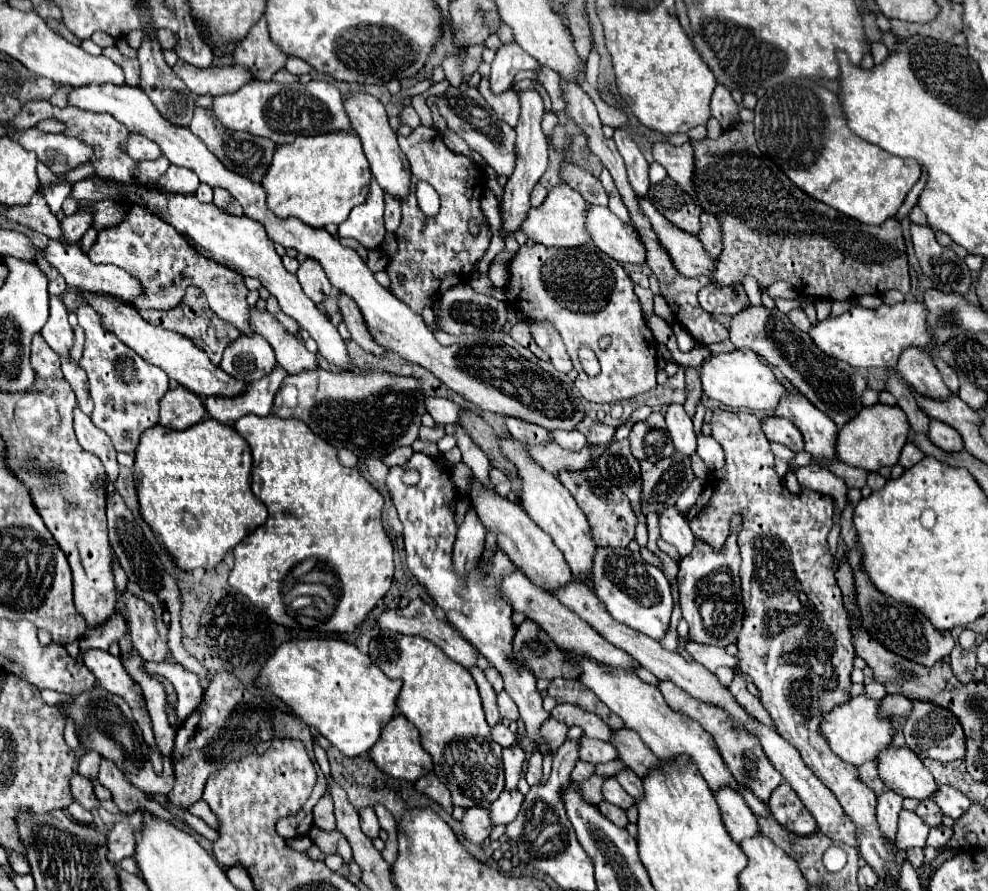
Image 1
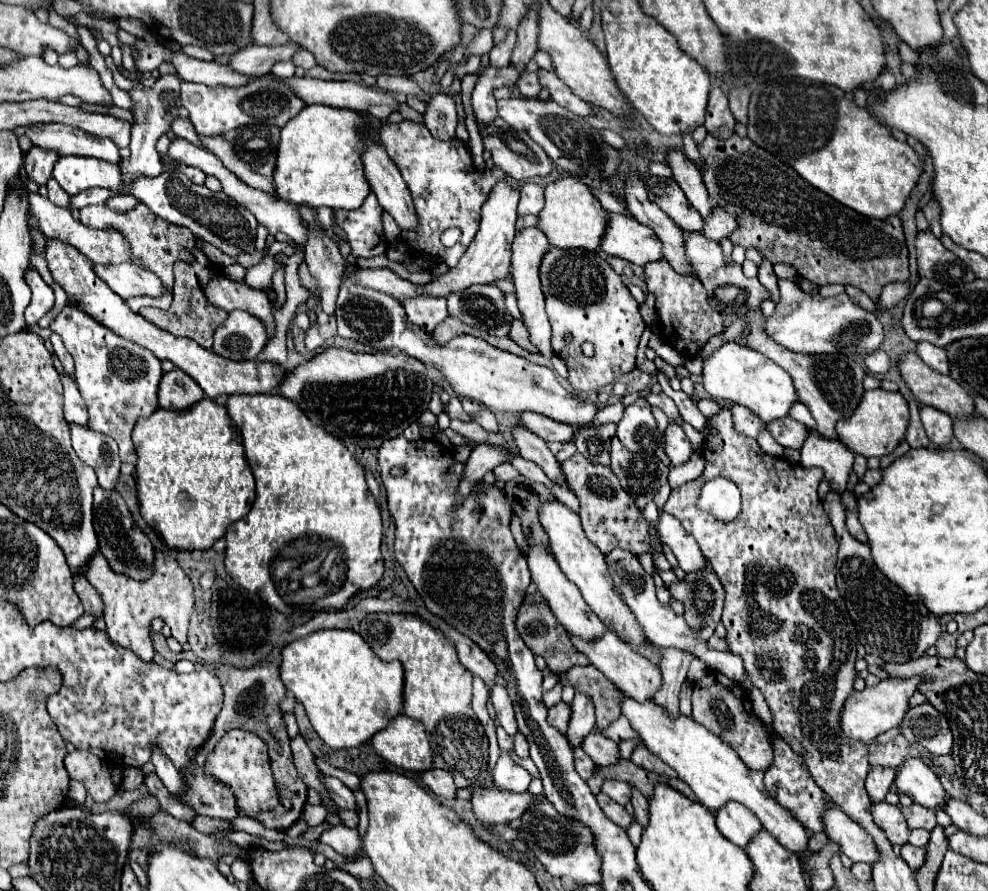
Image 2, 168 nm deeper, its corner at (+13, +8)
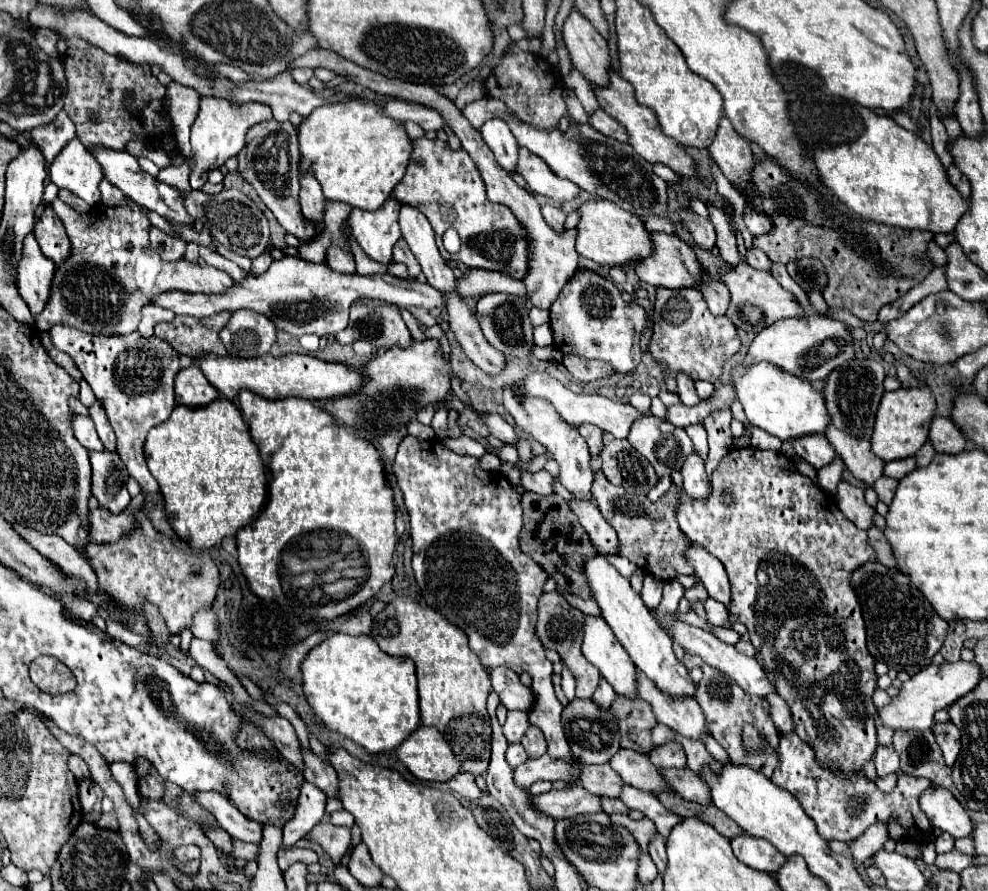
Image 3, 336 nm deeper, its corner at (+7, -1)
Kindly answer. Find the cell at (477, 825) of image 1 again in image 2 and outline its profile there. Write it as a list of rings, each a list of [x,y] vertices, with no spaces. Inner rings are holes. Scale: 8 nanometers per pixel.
[[[476,788],[472,794],[474,814],[480,822],[490,824],[506,824],[510,820],[520,818],[532,802],[538,802],[536,794],[530,792],[502,792],[496,788]]]

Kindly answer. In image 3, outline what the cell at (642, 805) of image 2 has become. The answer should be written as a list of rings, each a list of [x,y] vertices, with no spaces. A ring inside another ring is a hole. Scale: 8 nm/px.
[[[654,833],[652,835],[650,845],[648,845],[648,853],[650,853],[652,861],[656,863],[658,871],[662,873],[664,867],[666,867],[666,847],[664,847],[664,837],[660,833]]]

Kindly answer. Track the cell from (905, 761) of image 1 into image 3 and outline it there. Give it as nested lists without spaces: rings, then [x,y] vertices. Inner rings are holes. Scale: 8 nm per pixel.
[[[930,787],[920,795],[920,809],[928,815],[930,823],[938,831],[946,831],[952,837],[970,837],[972,821],[958,799],[944,787]]]

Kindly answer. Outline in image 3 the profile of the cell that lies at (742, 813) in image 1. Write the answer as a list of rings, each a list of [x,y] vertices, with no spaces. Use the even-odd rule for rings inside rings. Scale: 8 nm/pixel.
[[[748,833],[736,835],[732,839],[732,849],[742,863],[770,875],[774,875],[776,869],[786,861],[786,857],[776,847],[772,847],[766,839],[752,837]]]

